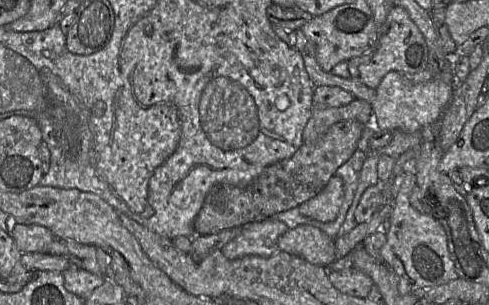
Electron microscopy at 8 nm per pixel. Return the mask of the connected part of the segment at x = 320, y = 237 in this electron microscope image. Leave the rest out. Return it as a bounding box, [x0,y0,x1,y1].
[278,225,337,267]

